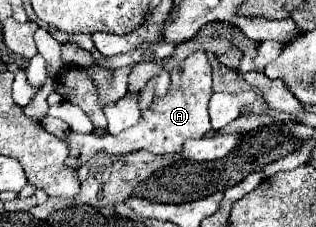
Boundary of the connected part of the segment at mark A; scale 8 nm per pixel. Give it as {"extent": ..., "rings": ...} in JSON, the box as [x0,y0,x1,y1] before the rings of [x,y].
{"extent":[64,50,212,168],"rings":[[[200,50],[186,58],[178,68],[172,70],[172,84],[170,94],[158,102],[150,104],[150,108],[142,114],[140,122],[116,136],[112,134],[80,134],[70,130],[68,138],[64,140],[70,148],[70,156],[66,164],[70,168],[84,166],[94,154],[106,152],[110,156],[130,154],[136,150],[148,150],[152,154],[168,154],[168,152],[180,152],[184,140],[188,138],[202,138],[210,130],[210,118],[208,118],[208,100],[212,96],[212,70],[210,62],[206,58],[206,52]]]}

